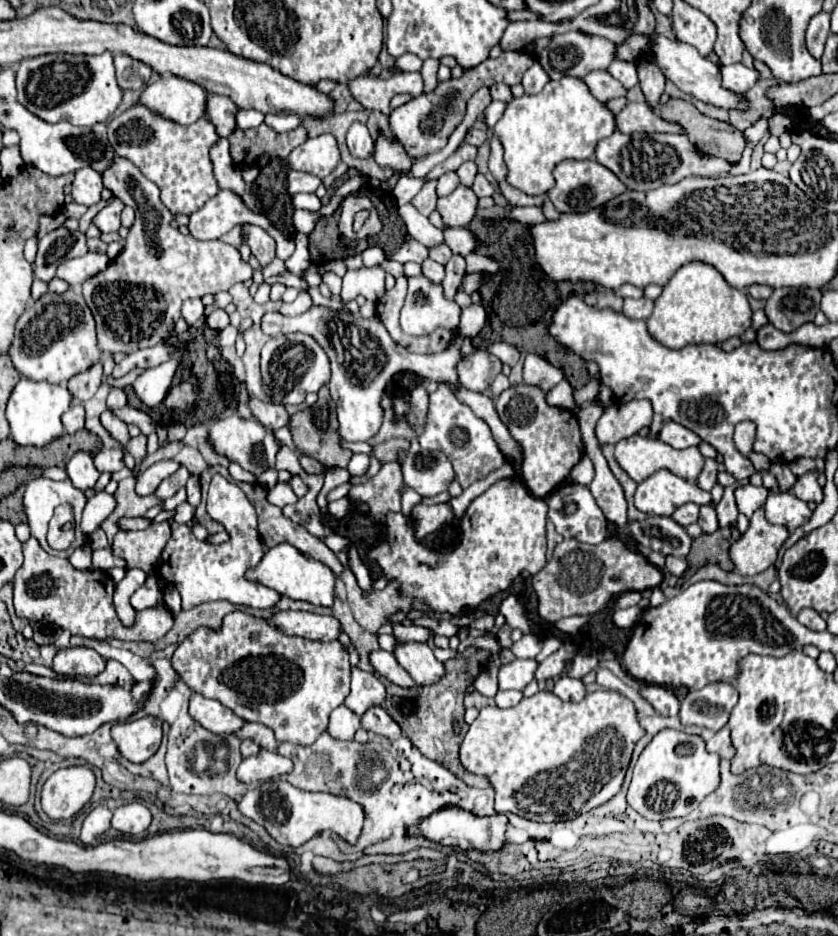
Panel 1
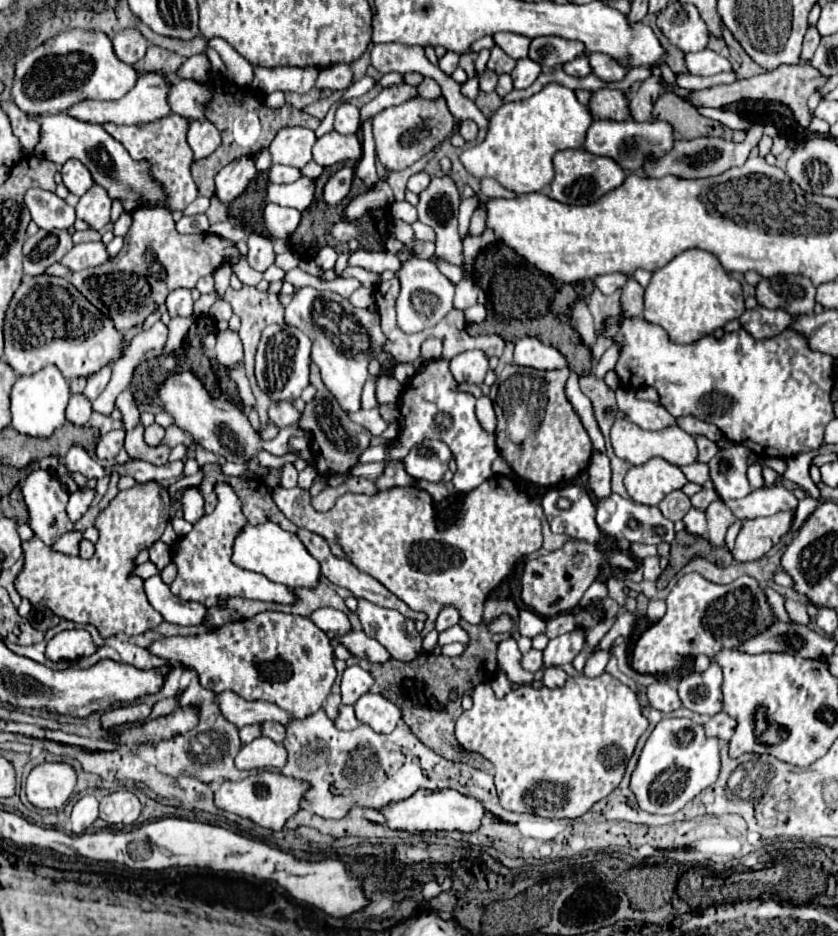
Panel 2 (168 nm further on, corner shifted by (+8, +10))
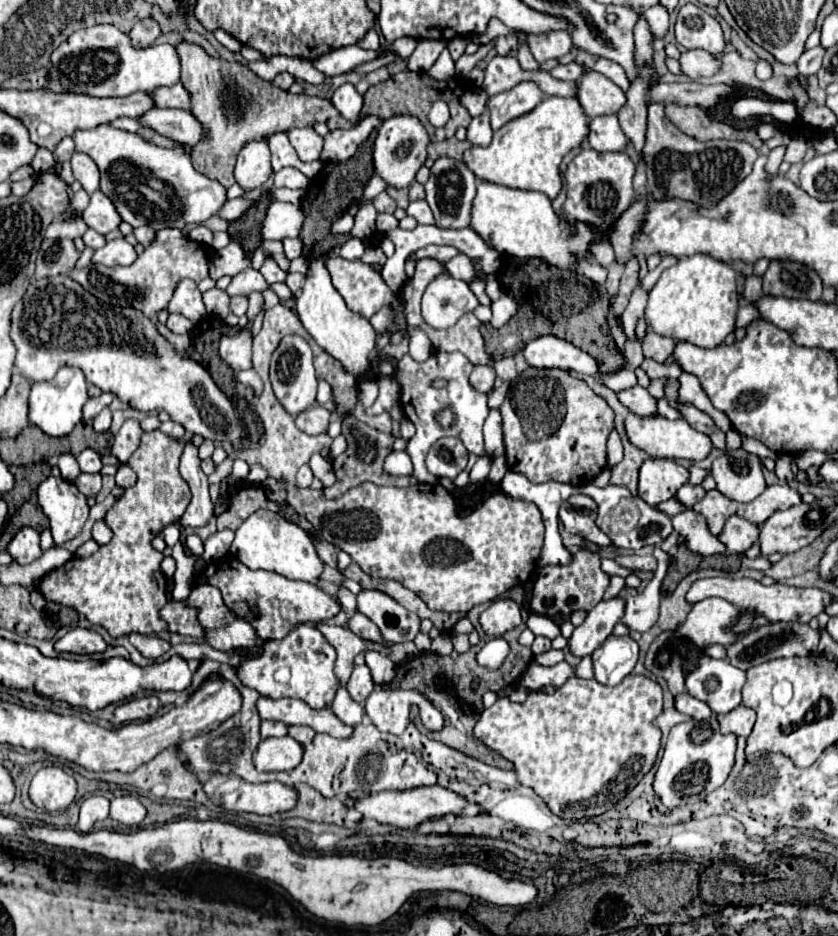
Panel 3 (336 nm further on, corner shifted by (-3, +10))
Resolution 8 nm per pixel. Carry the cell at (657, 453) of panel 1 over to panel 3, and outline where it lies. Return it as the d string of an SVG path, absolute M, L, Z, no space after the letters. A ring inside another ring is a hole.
M629 413L629 417L625 419L625 431L629 441L647 451L653 457L665 457L665 459L691 459L691 461L701 461L705 459L711 449L713 443L705 433L695 431L693 427L689 427L689 423L685 423L685 419L665 419L661 415L651 415L651 417L639 417L635 413Z

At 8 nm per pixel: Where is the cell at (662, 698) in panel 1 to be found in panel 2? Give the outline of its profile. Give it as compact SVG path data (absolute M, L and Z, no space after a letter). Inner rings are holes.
M656 681L656 683L648 685L646 687L646 697L648 697L648 701L654 709L664 711L664 713L670 713L670 711L682 707L676 689L672 689L666 681Z

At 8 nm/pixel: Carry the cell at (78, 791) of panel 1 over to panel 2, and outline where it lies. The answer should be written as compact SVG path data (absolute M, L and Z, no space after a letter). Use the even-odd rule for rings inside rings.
M42 763L26 779L28 801L38 809L60 809L76 787L76 769L70 763Z

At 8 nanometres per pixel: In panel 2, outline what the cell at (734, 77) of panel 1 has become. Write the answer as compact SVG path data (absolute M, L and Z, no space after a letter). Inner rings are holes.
M704 49L698 53L686 53L684 59L692 75L710 77L710 75L718 75L724 71L732 71L732 63L720 53L714 53L710 49Z

